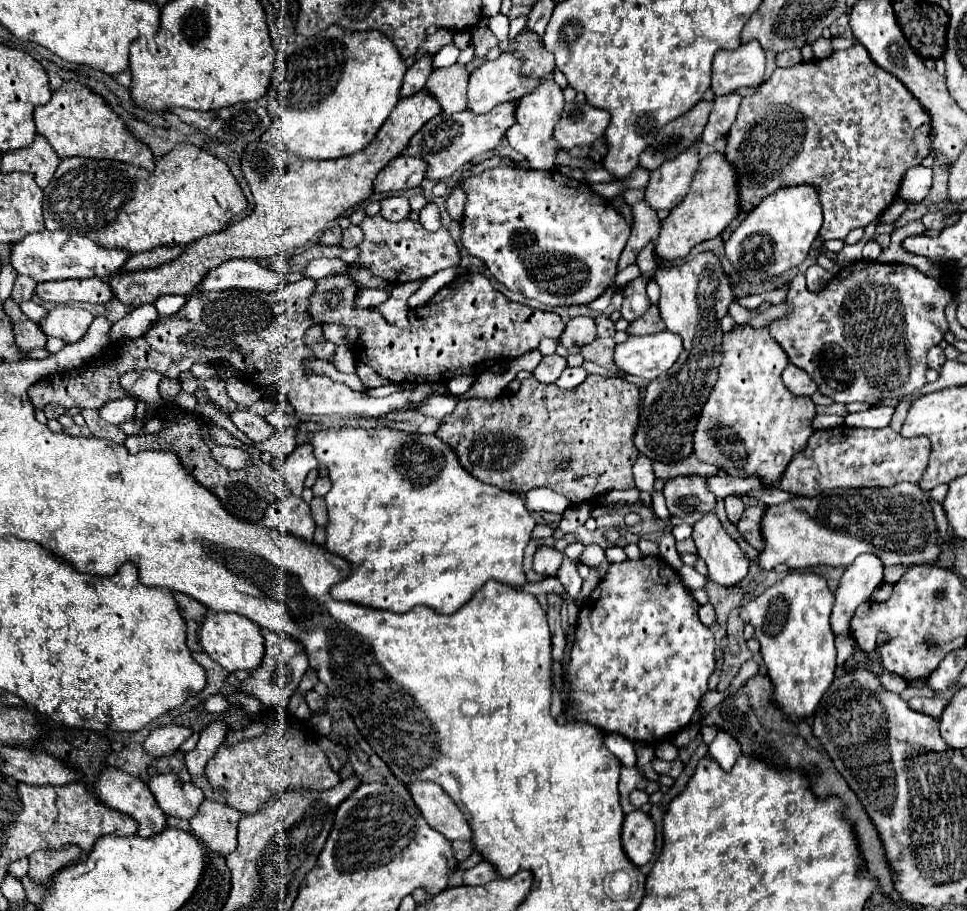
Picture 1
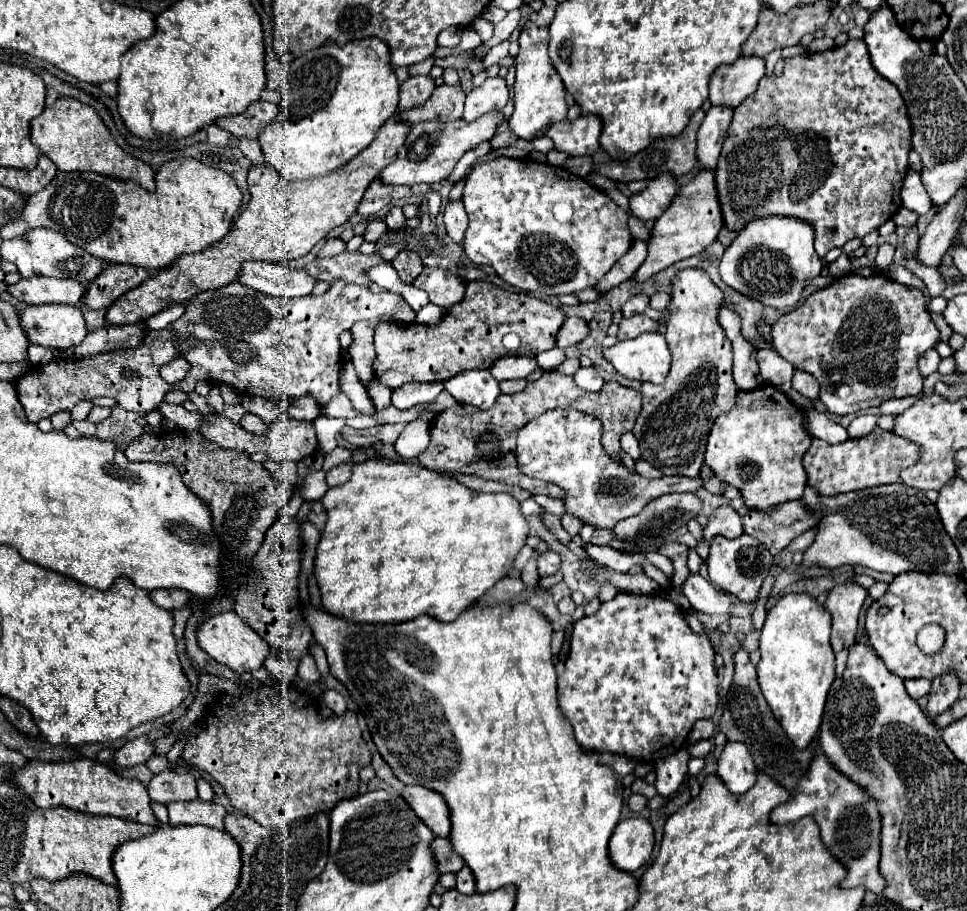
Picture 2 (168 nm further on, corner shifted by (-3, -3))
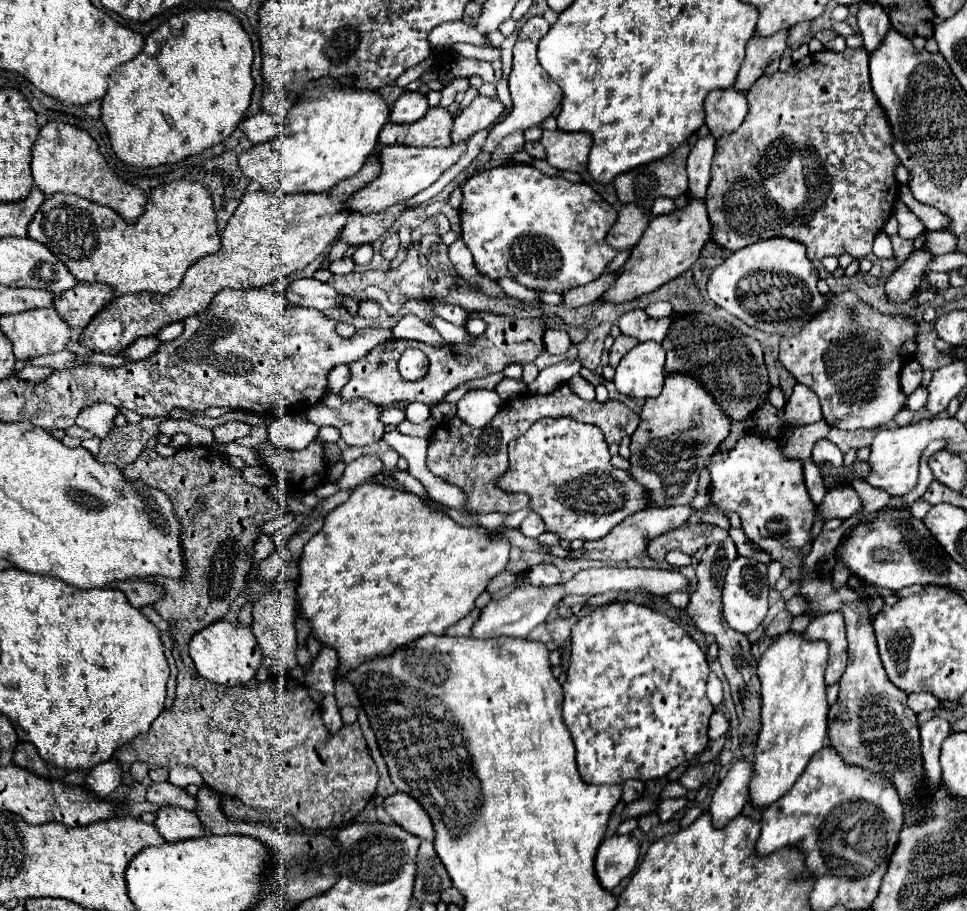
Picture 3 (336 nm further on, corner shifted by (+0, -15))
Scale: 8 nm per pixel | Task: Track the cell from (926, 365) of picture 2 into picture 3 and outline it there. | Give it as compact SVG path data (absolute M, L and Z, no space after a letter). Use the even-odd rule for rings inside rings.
M907 360L905 368L901 370L901 390L905 390L905 394L909 396L911 392L915 392L915 388L919 388L923 378L923 366L917 360Z

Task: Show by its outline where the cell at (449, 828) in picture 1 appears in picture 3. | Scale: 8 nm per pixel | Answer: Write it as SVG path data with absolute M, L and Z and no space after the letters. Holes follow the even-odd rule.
M397 792L395 796L385 798L383 806L385 806L387 814L407 832L419 836L421 840L429 840L429 842L435 840L435 830L433 830L431 818L423 810L423 806L409 794Z

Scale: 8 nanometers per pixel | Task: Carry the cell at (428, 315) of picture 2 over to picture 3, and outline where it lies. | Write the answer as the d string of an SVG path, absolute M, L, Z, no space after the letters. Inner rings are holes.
M433 316L429 320L429 326L435 328L445 342L465 342L469 338L465 332L465 326L453 326L447 320L441 320L439 316Z

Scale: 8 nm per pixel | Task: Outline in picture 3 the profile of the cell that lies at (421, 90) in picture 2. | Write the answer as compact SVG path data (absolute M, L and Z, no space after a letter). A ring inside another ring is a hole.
M403 92L391 108L391 120L397 124L411 124L423 118L429 110L427 96L421 92Z

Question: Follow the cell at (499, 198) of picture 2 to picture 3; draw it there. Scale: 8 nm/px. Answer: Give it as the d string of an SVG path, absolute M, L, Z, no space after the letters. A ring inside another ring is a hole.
M505 164L475 172L463 186L461 236L473 254L477 270L491 278L501 280L505 276L537 292L563 294L571 288L585 286L599 276L607 274L607 266L619 254L619 250L607 244L607 234L617 222L617 212L607 204L591 186L573 184L565 178L551 178L527 164Z

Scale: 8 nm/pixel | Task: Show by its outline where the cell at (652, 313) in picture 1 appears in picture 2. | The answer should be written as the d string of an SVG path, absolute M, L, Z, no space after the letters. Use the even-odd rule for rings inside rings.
M638 314L632 318L624 318L620 322L620 330L618 330L618 340L628 340L628 338L636 338L644 332L656 332L658 330L658 322L648 318L646 314Z

